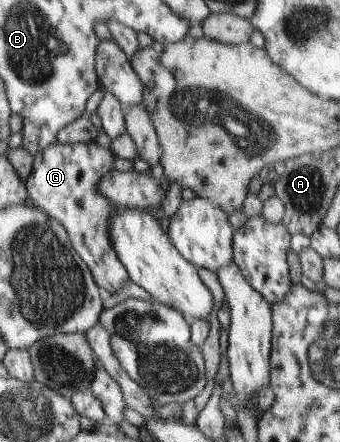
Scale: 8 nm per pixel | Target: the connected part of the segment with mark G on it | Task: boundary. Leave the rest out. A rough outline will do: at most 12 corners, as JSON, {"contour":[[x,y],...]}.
{"contour":[[96,142],[33,156],[29,201],[66,229],[98,287],[128,275],[98,188],[116,156]]}

